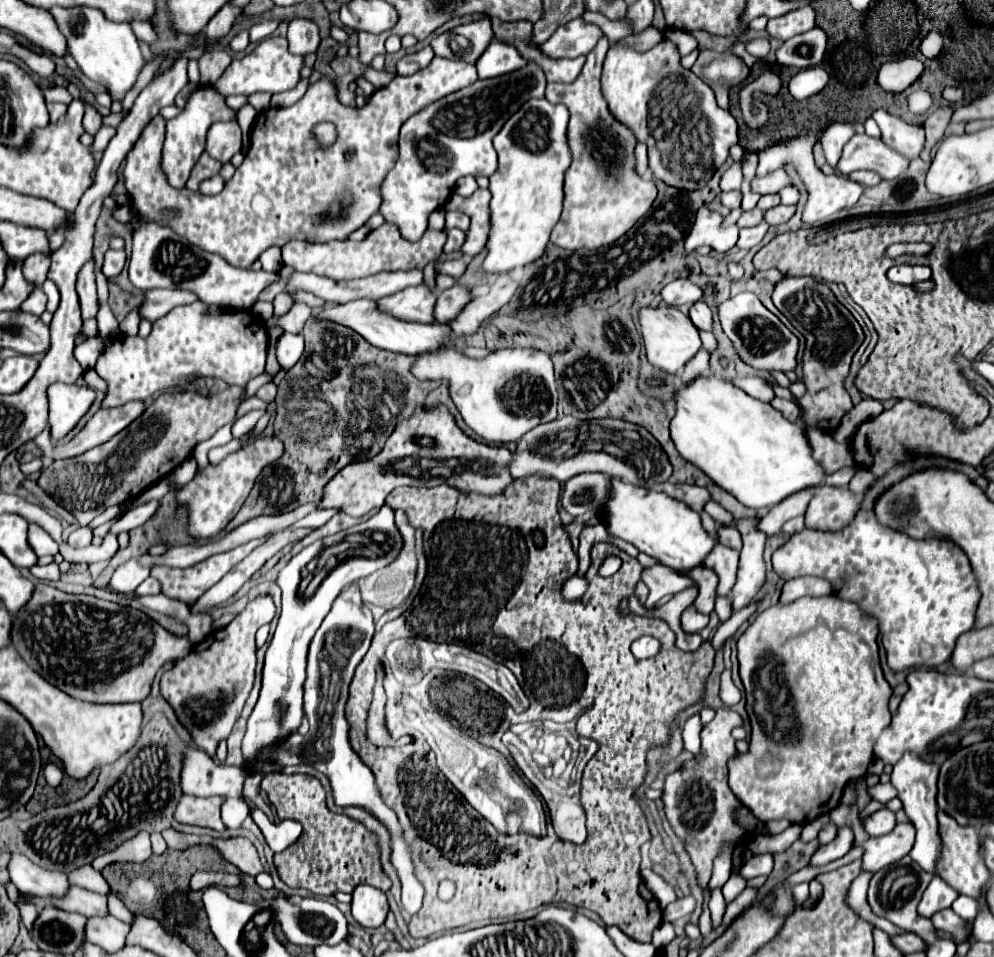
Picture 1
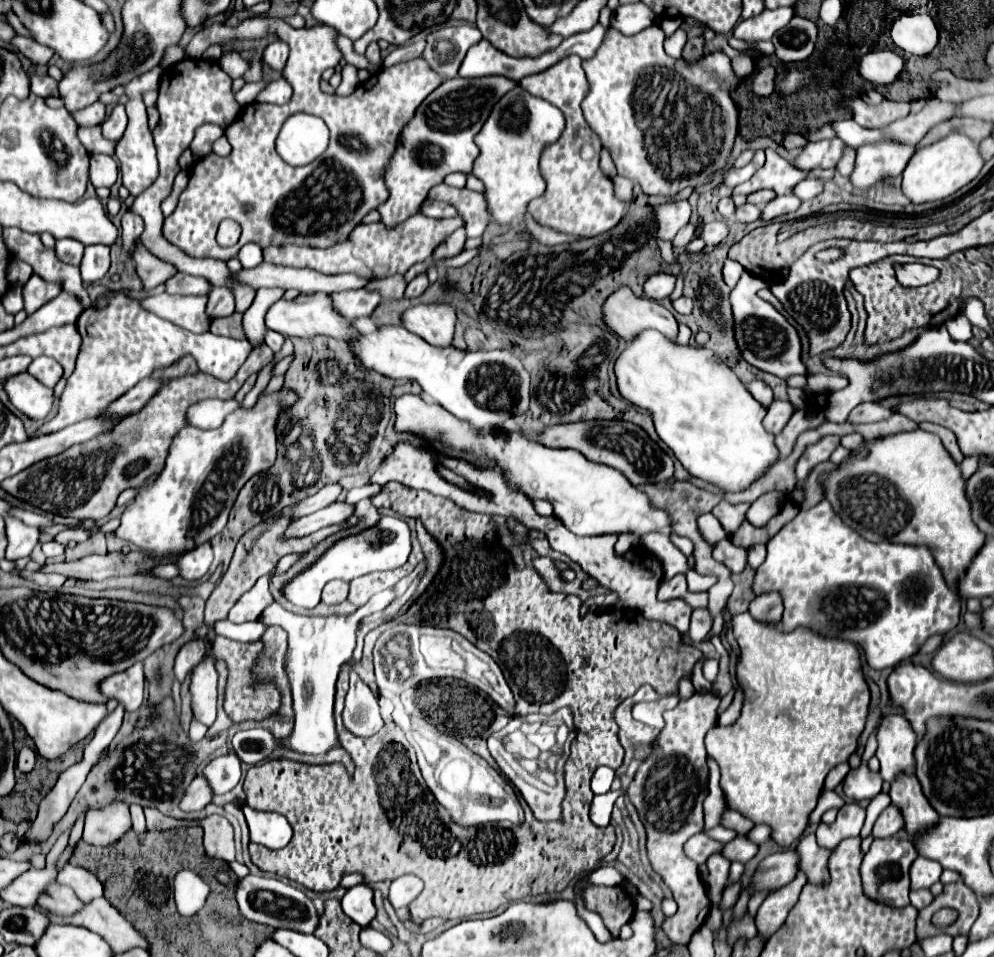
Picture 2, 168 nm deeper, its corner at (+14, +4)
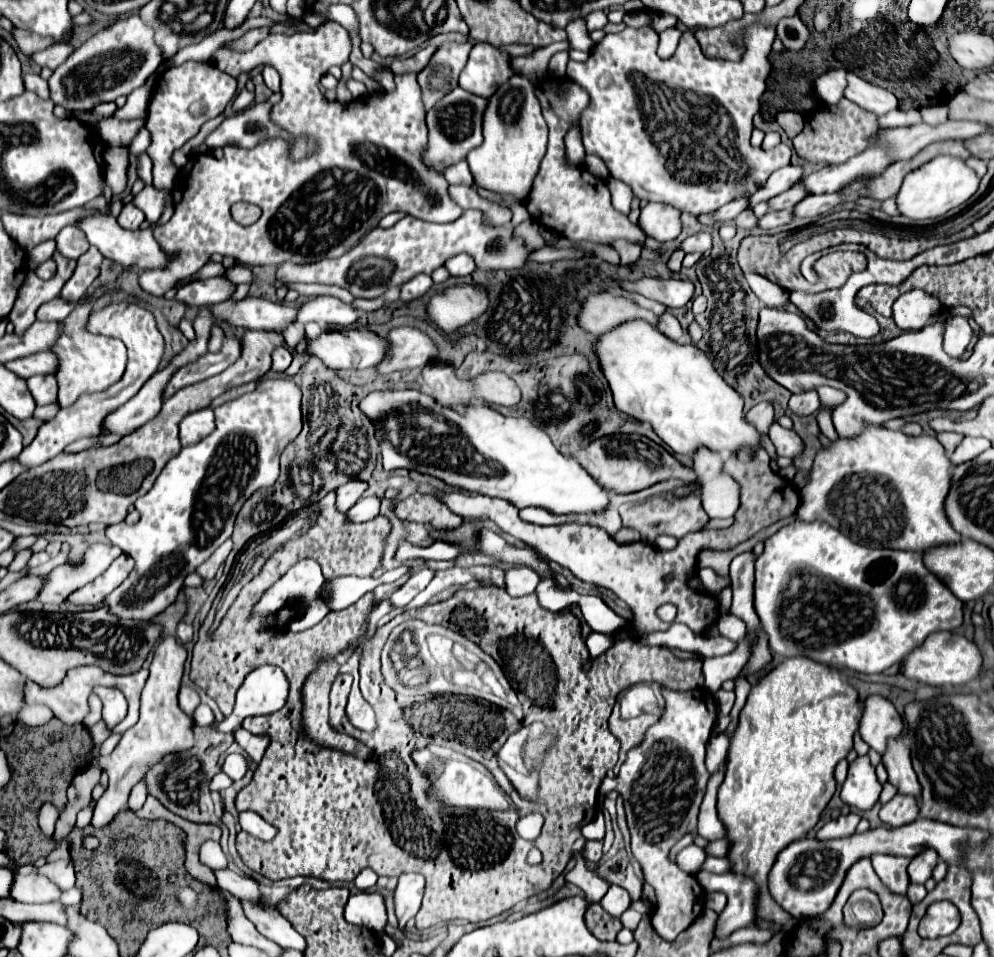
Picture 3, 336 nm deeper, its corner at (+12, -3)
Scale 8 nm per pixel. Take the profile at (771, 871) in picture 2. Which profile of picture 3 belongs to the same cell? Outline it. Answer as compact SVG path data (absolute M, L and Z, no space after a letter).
M698 872L696 880L706 892L724 892L728 896L726 908L720 912L714 938L728 938L734 930L746 928L754 922L754 900L758 886L738 874L710 874L710 872Z

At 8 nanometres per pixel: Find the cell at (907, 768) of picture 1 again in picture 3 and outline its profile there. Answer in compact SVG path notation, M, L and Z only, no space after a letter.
M874 694L862 702L862 718L858 732L862 740L876 752L882 754L886 750L886 740L890 736L900 736L902 728L902 716L896 712L890 700Z

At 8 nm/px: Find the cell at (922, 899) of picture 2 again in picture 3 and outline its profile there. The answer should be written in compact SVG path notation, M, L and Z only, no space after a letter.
M910 882L906 896L910 898L910 902L912 902L912 904L918 904L918 902L926 896L926 888L924 888L922 884L912 884L912 882Z

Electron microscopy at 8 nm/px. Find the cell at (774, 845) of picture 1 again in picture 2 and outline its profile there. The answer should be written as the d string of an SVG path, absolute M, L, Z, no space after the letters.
M738 835L724 847L724 855L730 861L740 861L740 863L748 863L756 853L758 853L758 843L750 841L748 835Z

